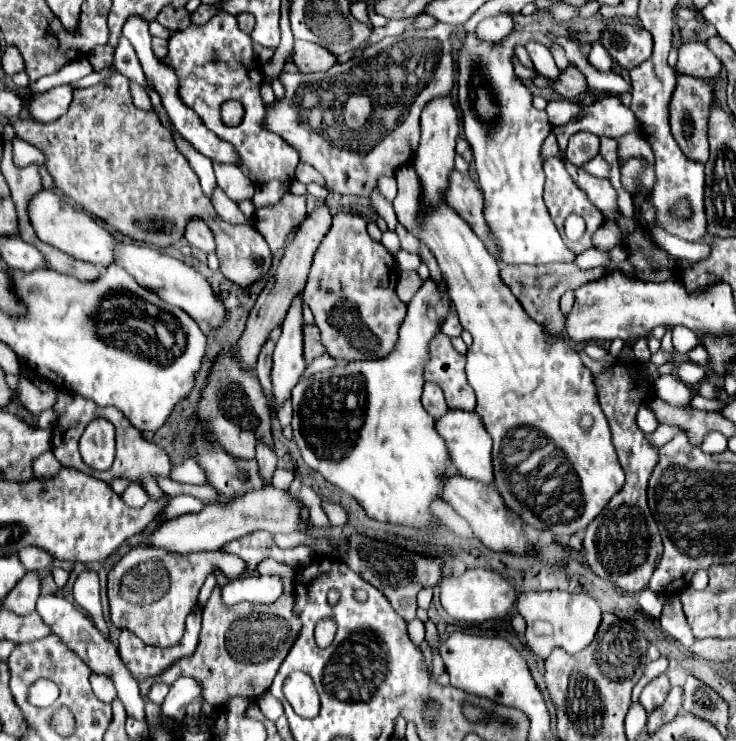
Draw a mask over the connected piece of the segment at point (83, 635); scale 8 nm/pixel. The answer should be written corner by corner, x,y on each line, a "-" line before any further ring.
40,596
38,604
36,604
36,612
42,616
44,624
48,624
52,628
52,634
56,634
64,644
68,644
68,650
76,652
76,656
80,656
82,660
86,660
86,664
92,664
92,672
96,674
106,674
114,683
117,690
117,697
122,701
126,714
134,720
146,722
146,714
142,710
144,700
140,696
140,690
137,682
132,677
130,671
124,668
118,650
112,646
110,640
104,640
104,636
98,632
98,628
94,626
94,622
82,614
78,608
74,608
66,598
62,596

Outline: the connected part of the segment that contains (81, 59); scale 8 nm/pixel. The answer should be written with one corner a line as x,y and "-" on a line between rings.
78,56
76,60
72,60
72,64
66,64
64,68
60,68
60,72
52,74
52,76
44,76
40,78
38,82
30,84
28,92
42,92
42,90
48,90
48,88
54,88
54,86
60,86
60,84
72,84
84,76
92,74
92,66
88,62
86,56

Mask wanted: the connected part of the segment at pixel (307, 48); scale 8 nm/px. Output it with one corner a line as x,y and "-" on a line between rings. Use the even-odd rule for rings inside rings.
294,42
294,64
300,72
328,72
338,58
312,42

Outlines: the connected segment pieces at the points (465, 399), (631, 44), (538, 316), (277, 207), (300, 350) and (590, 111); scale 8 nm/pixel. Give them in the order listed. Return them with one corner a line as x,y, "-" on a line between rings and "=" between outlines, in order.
448,338
446,344
438,344
438,354
430,354
428,364
424,366
424,380
434,382
444,390
448,408
474,410
476,398
468,386
464,364
466,358
452,348
=
616,20
606,26
602,44
608,54
612,48
614,62
624,70
632,70
652,56
652,34
624,20
=
574,262
572,264
540,264
540,266
502,266
500,276
504,280
504,284
512,290
512,294
518,298
518,302
522,304
522,308
528,312
528,316
532,320
536,320
538,324
546,326
550,332
554,332
556,336
562,336
564,332
564,314
560,314
558,310
558,300
560,296
568,290
568,288
578,288
580,284
586,284
588,280
598,280
600,276
606,276
608,272
614,272
612,268
578,268
=
286,194
278,204
258,208
254,226
266,238
272,253
275,253
285,248
288,234
306,218
306,214
306,196
=
302,296
292,300
292,306
282,322
282,336
274,350
272,386
278,406
290,396
294,384
298,384
306,362
304,362
304,334
302,334
=
606,96
602,100
596,100
594,104
584,106
584,110
576,118
572,118
572,122
556,126
552,132
556,134
558,146
565,157
568,140
578,131
620,138
630,130
640,130
634,112
622,104
620,96

